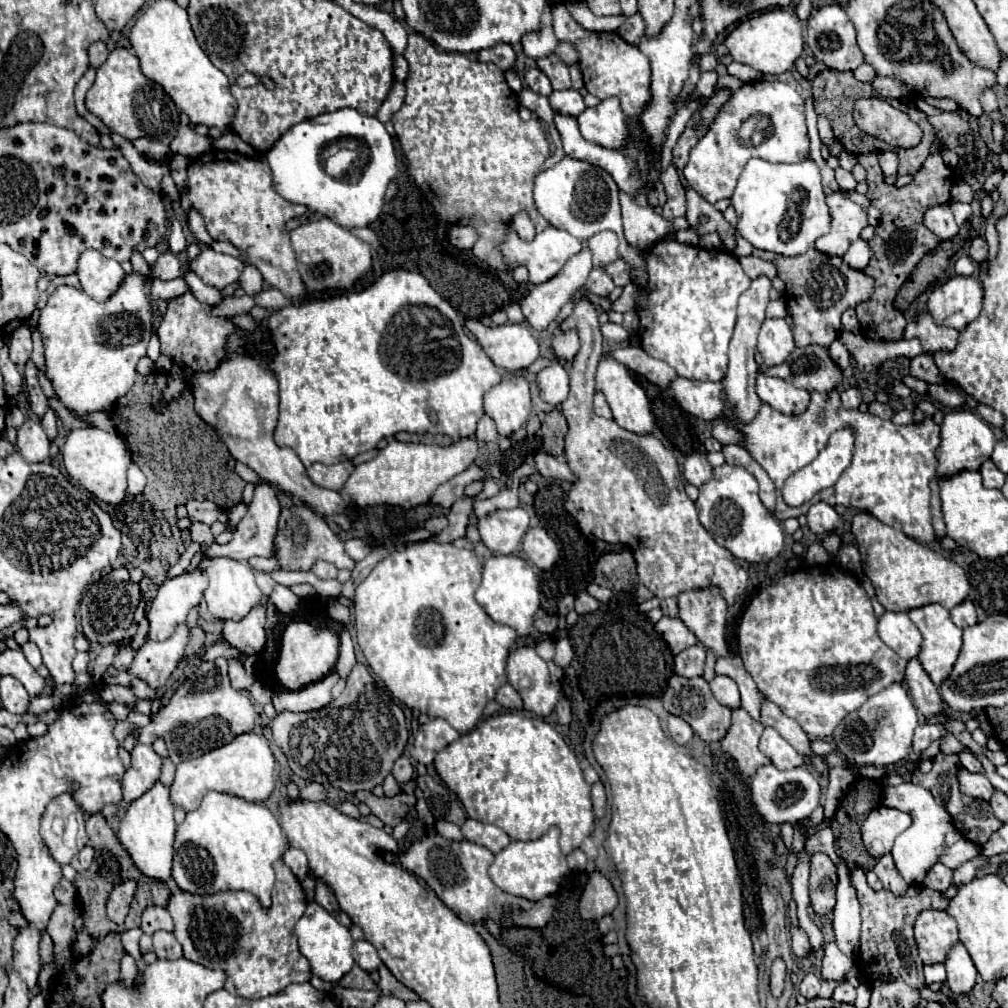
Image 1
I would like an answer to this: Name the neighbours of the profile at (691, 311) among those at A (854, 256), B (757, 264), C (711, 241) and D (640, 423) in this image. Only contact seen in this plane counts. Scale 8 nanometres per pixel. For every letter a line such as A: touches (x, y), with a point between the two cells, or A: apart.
A: apart
B: touches (743, 269)
C: touches (708, 249)
D: apart

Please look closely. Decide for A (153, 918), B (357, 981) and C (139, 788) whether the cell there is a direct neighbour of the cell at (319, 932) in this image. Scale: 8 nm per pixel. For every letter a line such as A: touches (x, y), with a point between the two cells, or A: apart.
A: apart
B: touches (344, 974)
C: apart

